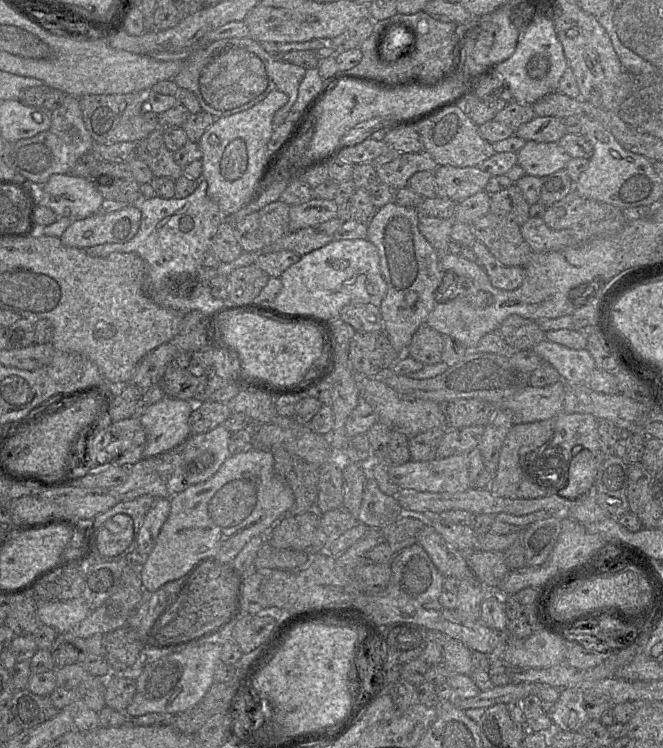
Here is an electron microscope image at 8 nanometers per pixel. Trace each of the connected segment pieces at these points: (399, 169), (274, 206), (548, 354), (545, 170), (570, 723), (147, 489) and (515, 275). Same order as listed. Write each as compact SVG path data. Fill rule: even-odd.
M426 151L418 153L398 153L388 164L376 169L380 183L393 189L401 189L408 185L409 179L417 172L434 172L439 167L434 158Z
M277 200L266 205L259 211L253 212L239 222L233 222L237 240L243 252L261 252L286 234L290 233L290 206Z
M544 339L531 350L550 363L565 383L586 383L596 364L587 349L570 349Z
M526 141L517 152L517 164L525 174L539 178L564 169L570 159L557 142Z
M561 689L555 702L542 701L542 708L553 721L554 729L565 732L580 732L590 720L584 707L584 692L575 689Z
M224 425L205 433L190 434L183 443L170 451L136 462L128 468L125 482L110 488L109 492L119 502L130 501L144 495L170 499L192 485L207 481L218 471L231 456L228 448L231 434Z
M478 240L471 248L477 257L477 262L484 268L494 287L514 290L522 284L525 276L524 267L501 264L488 248Z

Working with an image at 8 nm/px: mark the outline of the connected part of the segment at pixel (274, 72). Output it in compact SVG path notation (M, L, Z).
M244 37L217 40L205 47L198 47L183 61L183 69L173 80L180 88L188 89L194 93L202 111L210 113L215 118L230 116L250 109L272 91L285 93L288 96L288 101L273 116L274 131L275 128L284 123L291 107L296 102L298 88L305 74L304 68L276 59L268 46L262 45L251 37Z

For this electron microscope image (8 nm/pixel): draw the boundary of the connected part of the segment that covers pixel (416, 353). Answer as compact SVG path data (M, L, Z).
M424 324L413 334L405 354L424 365L433 365L442 361L442 352L443 335Z

